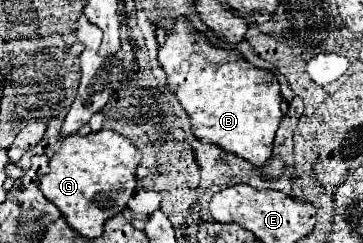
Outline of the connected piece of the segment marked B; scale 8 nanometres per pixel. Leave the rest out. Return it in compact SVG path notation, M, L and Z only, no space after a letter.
M179 17L173 33L167 35L165 45L159 47L159 65L167 73L169 87L175 91L179 103L187 111L191 125L193 125L193 135L203 141L203 143L213 143L221 147L223 151L229 151L241 159L247 159L251 165L261 167L273 151L273 139L277 133L277 127L283 119L281 113L281 89L279 81L271 71L257 69L251 63L247 63L235 49L217 49L213 47L203 33L197 33L189 27L185 17Z

